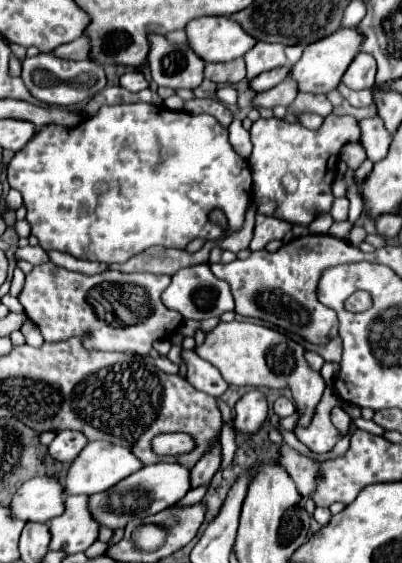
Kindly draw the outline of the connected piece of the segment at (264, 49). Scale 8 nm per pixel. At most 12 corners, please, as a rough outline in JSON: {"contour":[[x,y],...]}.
{"contour":[[258,43],[244,55],[246,79],[286,65],[286,45]]}

